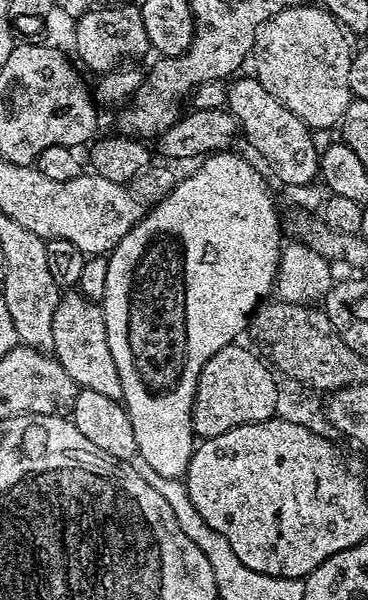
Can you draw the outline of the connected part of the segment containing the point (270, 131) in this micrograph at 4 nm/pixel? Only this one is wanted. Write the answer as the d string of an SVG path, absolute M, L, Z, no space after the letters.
M256 76L241 77L234 77L228 83L229 101L227 109L237 121L243 138L249 141L250 148L273 169L274 176L286 187L316 183L319 178L319 151L312 143L313 131L309 129L306 122L299 120L299 116L295 116L295 112L291 112L291 108L279 104L279 100L275 100L275 96L271 96L271 92L267 92L267 88L263 88L263 84L259 84Z

